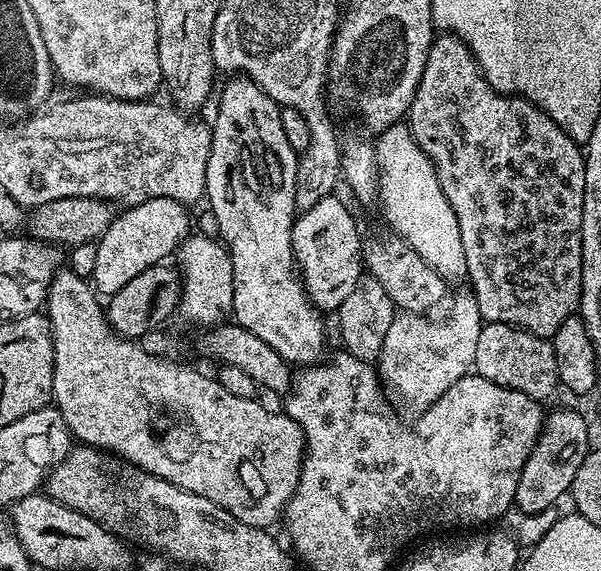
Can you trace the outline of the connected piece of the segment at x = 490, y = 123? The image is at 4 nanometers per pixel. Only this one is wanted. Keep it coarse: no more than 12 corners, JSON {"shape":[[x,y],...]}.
{"shape":[[432,38],[405,122],[484,320],[581,297],[580,144]]}

